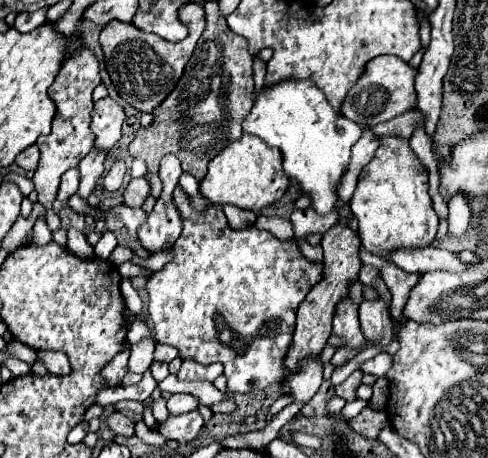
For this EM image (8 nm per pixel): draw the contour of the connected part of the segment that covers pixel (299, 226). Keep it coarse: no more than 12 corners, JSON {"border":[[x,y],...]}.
{"border":[[294,209],[294,239],[326,233],[340,221],[340,211],[318,215],[312,209]]}

